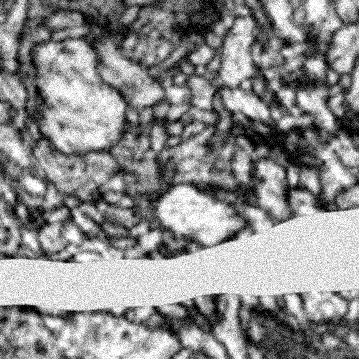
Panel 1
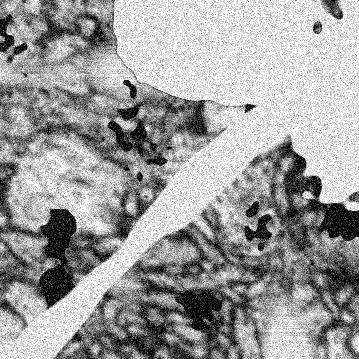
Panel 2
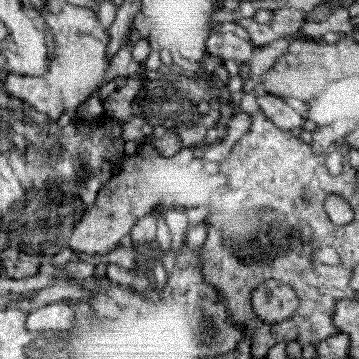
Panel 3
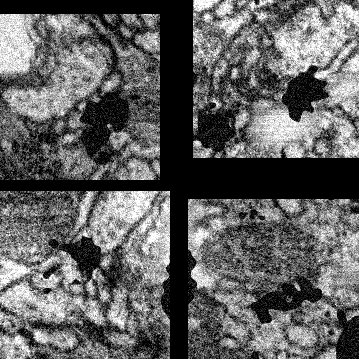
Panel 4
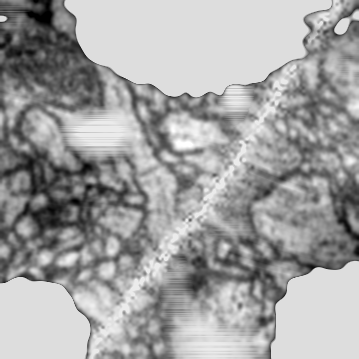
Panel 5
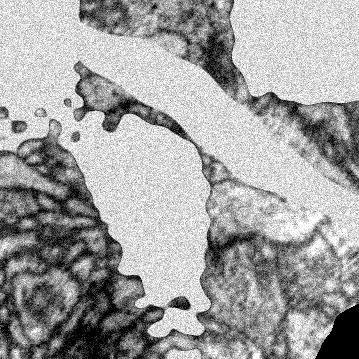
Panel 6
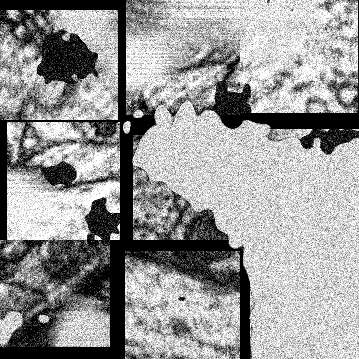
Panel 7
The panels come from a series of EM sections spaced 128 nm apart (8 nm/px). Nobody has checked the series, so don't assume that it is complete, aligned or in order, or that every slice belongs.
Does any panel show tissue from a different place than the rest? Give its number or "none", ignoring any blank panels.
7

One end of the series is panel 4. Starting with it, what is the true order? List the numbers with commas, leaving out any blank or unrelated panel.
4, 3, 6, 2, 1, 5

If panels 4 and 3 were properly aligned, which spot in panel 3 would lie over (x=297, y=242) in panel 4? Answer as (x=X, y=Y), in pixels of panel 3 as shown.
(x=291, y=224)

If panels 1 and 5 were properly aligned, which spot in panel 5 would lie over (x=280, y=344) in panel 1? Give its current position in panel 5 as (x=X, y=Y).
(x=46, y=64)

